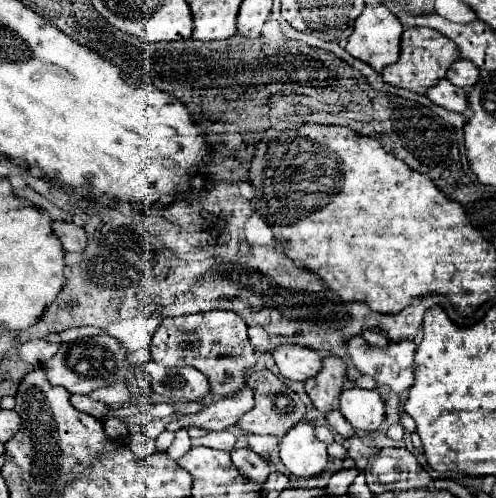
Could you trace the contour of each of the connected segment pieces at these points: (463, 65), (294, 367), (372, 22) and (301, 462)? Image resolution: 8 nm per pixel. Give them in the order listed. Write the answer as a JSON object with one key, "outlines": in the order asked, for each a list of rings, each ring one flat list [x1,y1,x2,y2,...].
{"outlines":[[[458,59,458,61,454,61,454,65,450,65,450,69,448,69,448,73,446,73,446,79,448,79,452,85,460,87,460,89,468,89,468,87,472,87,472,85,476,83,476,79,478,79,478,69,474,67,472,61]],[[280,345,270,353,286,379,306,381,320,371,322,353,302,345]],[[366,5,364,11,360,13,360,17,354,21,354,29,352,29,352,35,348,37,346,51,352,57,366,61,368,65,372,65,380,73,386,65,396,63,398,53,400,53,402,31,404,31,404,27,398,21,398,17,394,17,394,13,390,13,384,5]],[[300,421,280,441,280,459,296,477,320,475,328,463,326,445,316,437,314,425]]]}

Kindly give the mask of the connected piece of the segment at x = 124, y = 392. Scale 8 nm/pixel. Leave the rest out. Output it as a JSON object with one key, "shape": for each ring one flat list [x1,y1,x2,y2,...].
{"shape":[[114,383,106,389,96,389,88,397,94,399,94,401,100,401,100,403,106,403,106,405,122,405,122,403,130,401,128,387,122,385,122,383]]}

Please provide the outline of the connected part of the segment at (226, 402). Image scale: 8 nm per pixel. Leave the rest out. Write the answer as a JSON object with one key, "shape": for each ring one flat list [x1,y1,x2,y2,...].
{"shape":[[240,389,234,397,220,399,216,403,210,403,208,407,204,407,198,413,182,415,182,417,176,417,174,421,178,425,182,425,182,427,198,427,198,429,206,429,206,431,222,431,222,429,234,425,242,413,252,409,252,405,254,405,252,393,248,389]]}

